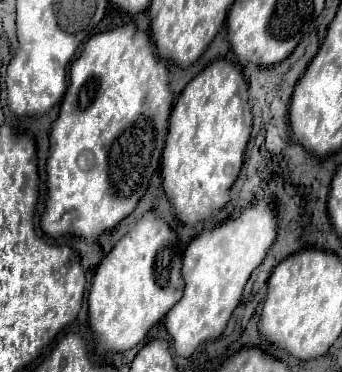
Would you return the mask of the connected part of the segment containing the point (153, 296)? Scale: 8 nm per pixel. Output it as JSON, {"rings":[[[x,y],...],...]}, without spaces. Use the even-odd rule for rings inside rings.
{"rings":[[[146,212],[102,258],[90,294],[88,320],[98,342],[98,352],[126,352],[158,324],[182,298],[182,250],[176,232],[154,212]]]}

